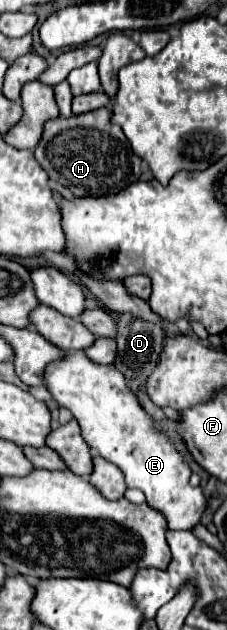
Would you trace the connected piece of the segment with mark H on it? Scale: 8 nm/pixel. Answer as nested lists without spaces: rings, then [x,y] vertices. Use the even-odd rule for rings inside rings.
[[[95,109],[67,119],[45,121],[43,137],[35,149],[35,159],[47,171],[51,181],[67,187],[75,197],[105,197],[127,189],[141,177],[141,159],[131,151],[119,125],[109,121],[111,109]]]

